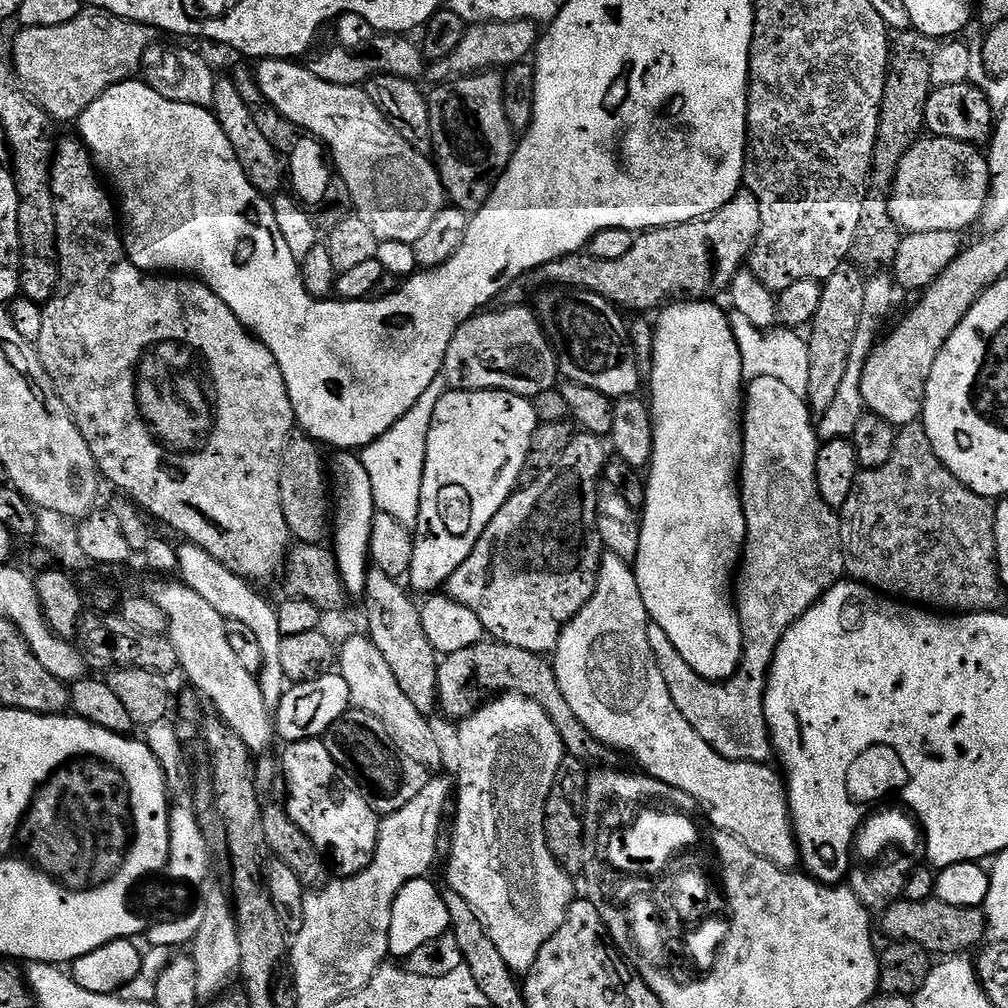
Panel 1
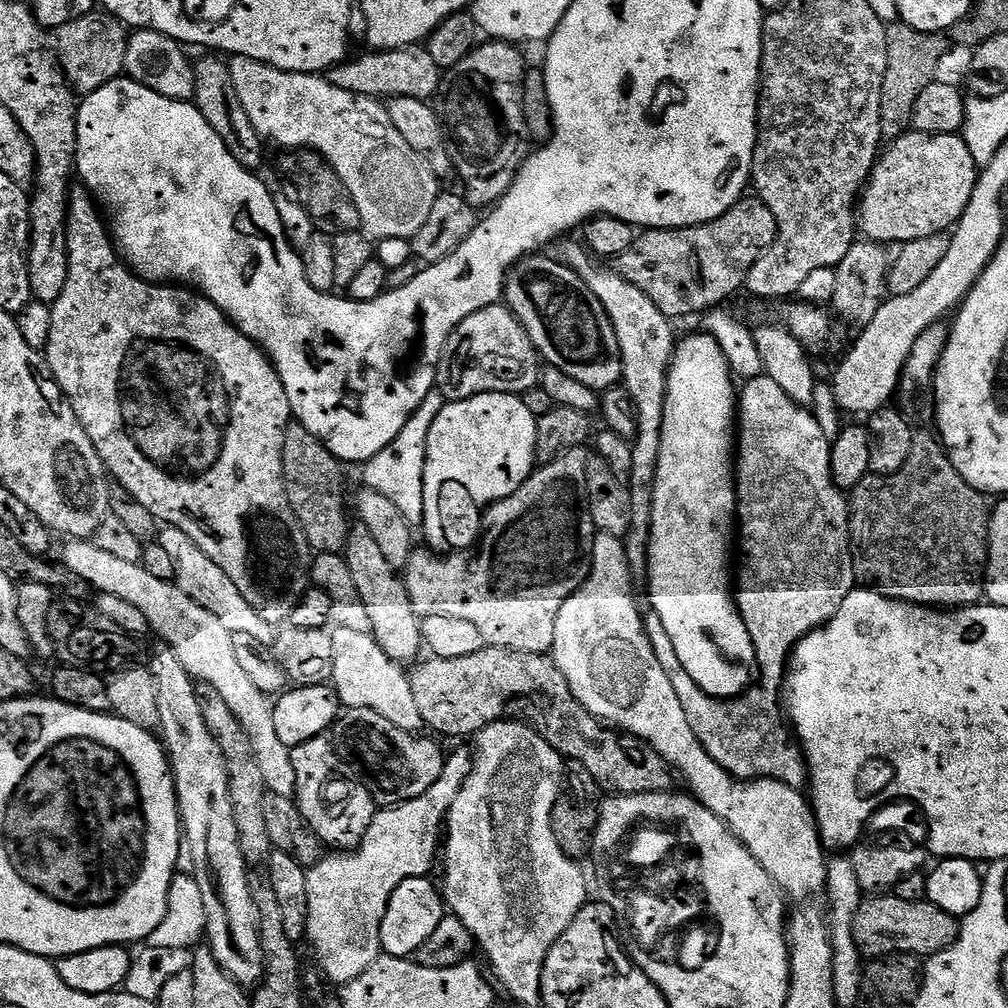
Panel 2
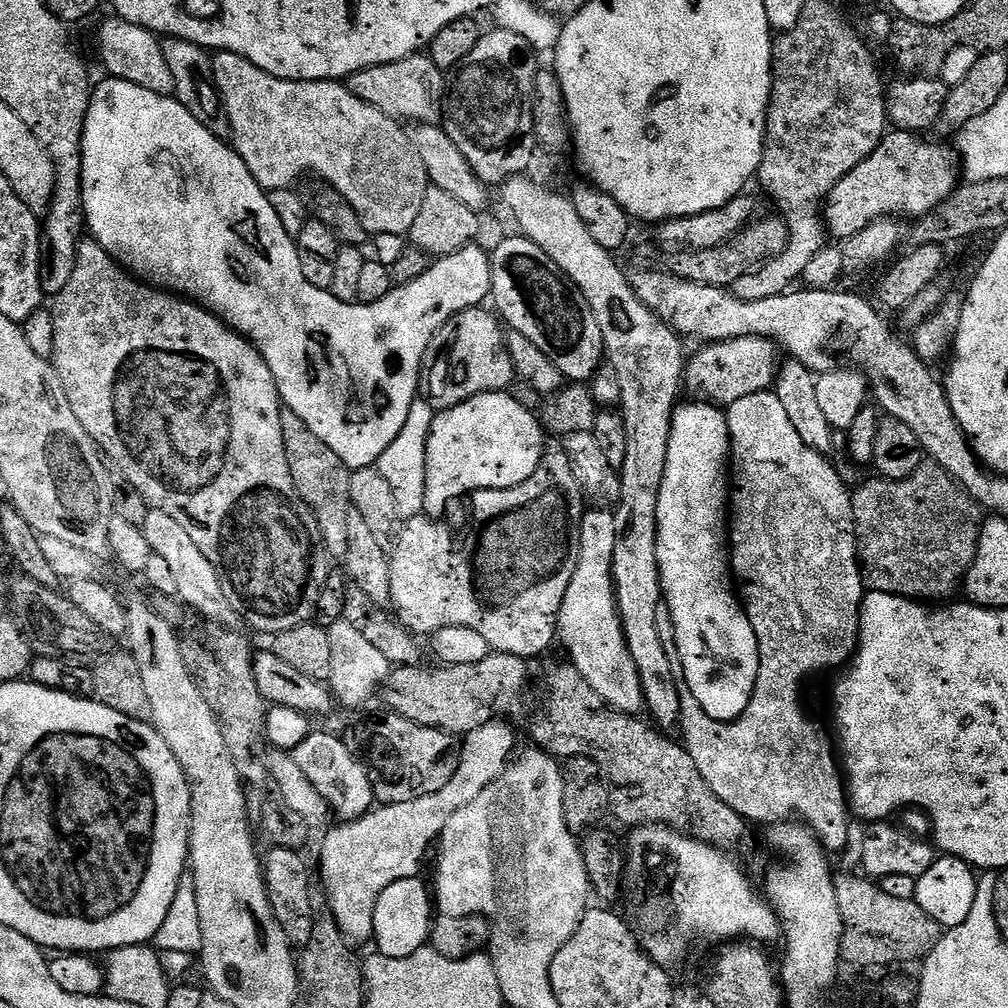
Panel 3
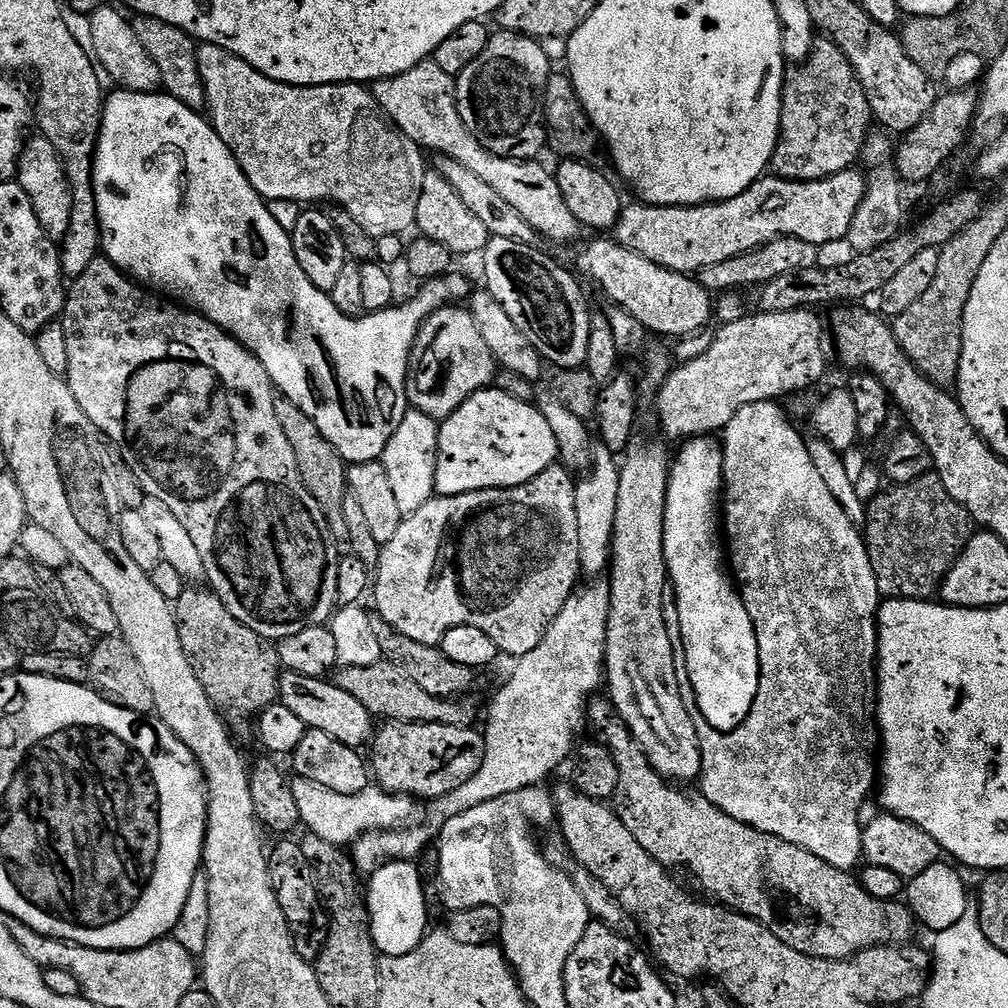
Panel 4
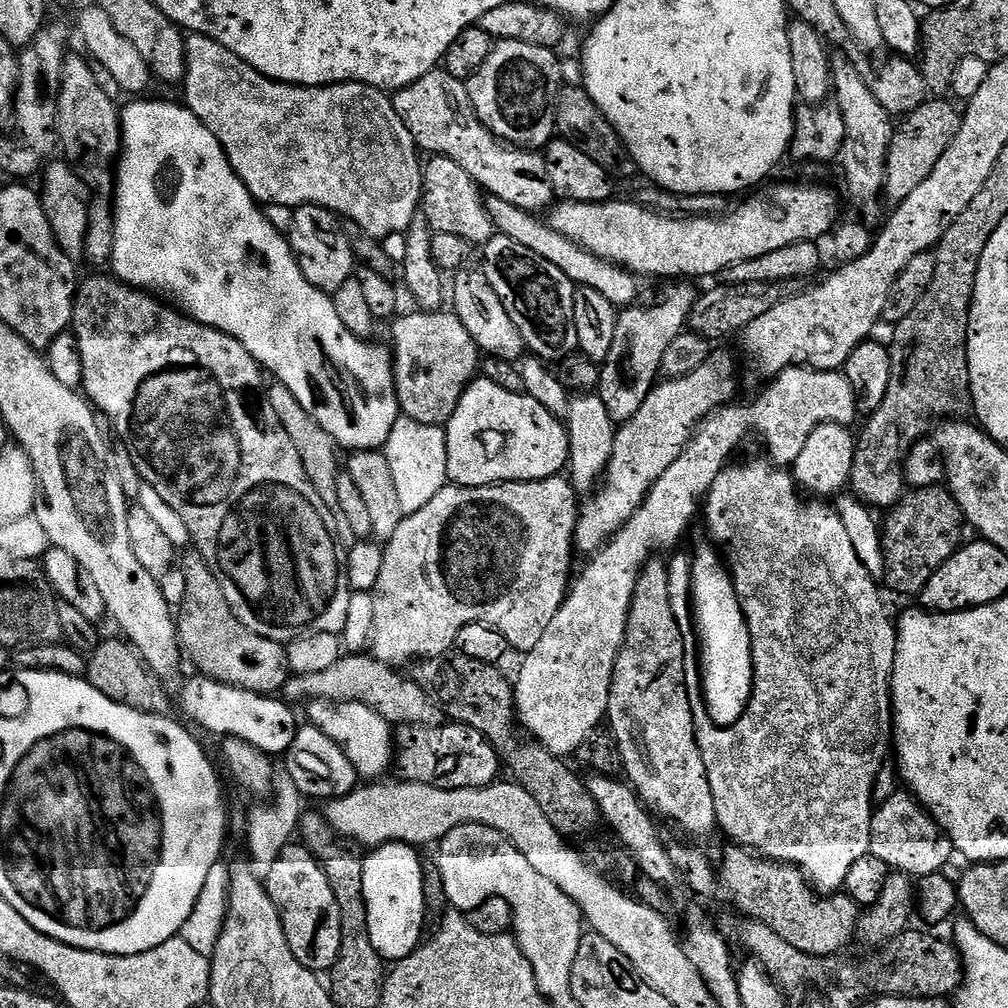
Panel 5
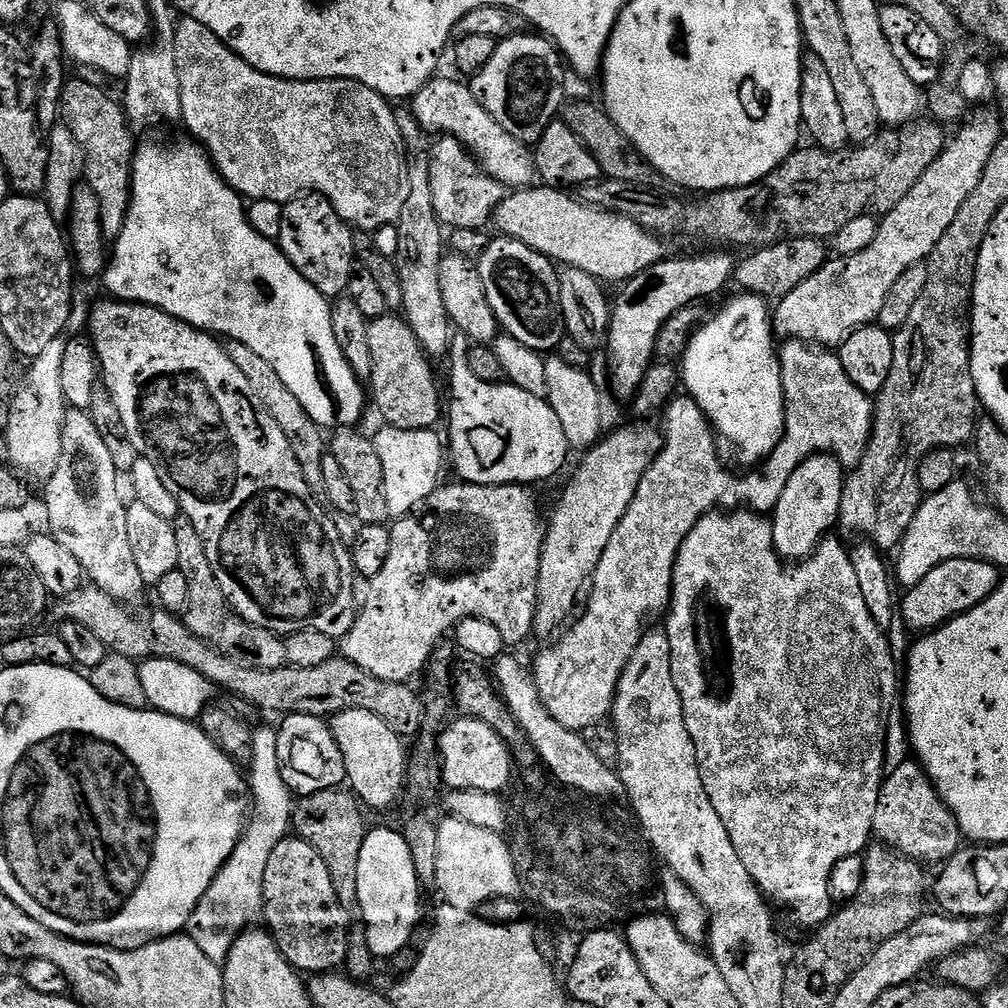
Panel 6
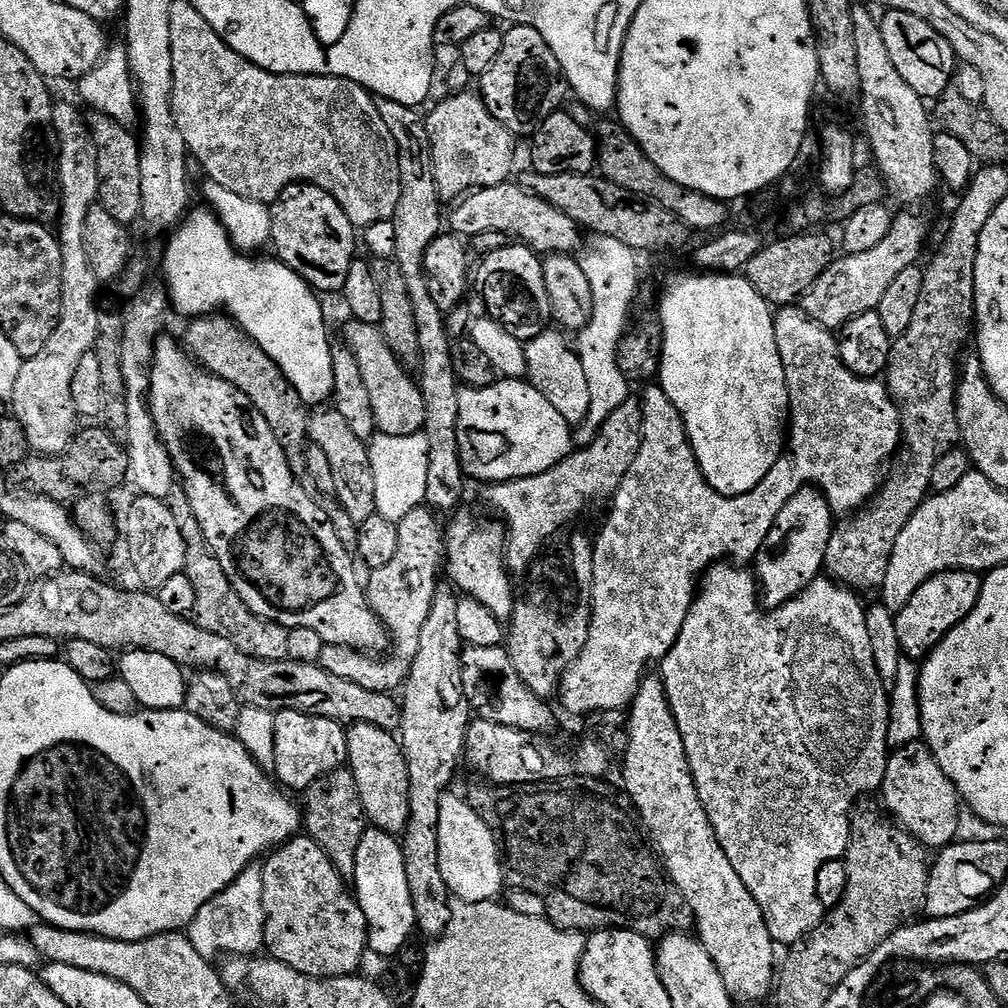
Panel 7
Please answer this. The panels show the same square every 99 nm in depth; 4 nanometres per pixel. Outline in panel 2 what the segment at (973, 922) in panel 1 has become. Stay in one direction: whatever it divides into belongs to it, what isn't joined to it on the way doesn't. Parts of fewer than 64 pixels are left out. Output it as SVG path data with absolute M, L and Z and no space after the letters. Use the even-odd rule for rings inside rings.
M889 894L869 896L861 903L852 923L852 933L864 958L895 956L898 952L931 958L956 943L960 937L960 924L957 917L946 914L946 910L928 903L927 899L902 902L902 898Z

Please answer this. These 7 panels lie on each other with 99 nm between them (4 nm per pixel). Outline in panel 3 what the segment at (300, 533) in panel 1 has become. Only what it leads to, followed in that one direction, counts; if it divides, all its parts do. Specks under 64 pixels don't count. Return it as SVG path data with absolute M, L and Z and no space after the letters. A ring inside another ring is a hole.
M282 411L282 438L286 446L286 462L290 462L290 478L294 478L302 502L310 506L318 522L324 548L333 561L343 561L349 545L350 514L354 510L350 498L352 472L342 458L338 458L338 454L334 454L334 450L330 450L330 446L326 446L326 442L322 442L322 438L298 418L298 414Z

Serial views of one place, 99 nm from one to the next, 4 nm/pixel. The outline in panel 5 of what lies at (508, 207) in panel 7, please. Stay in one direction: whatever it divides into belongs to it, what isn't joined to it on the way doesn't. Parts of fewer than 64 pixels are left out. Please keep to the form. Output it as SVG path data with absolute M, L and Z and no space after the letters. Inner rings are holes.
M776 184L773 188L767 188L760 190L765 192L752 194L757 196L749 195L749 200L738 205L733 212L728 210L719 216L651 212L631 199L613 198L602 204L579 204L565 200L547 213L546 223L562 238L610 264L624 268L637 278L719 277L730 266L738 266L738 262L750 262L750 258L774 254L774 250L782 250L782 246L807 240L814 242L836 227L836 215L840 208L830 189L815 188L812 184Z

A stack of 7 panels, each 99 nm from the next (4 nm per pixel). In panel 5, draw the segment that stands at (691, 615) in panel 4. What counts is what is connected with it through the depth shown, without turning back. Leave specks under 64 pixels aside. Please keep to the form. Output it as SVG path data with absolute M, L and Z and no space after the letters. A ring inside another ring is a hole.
M707 547L690 556L690 608L696 611L696 636L700 639L700 672L704 675L702 699L713 724L718 728L729 728L742 718L752 693L752 640L725 561L715 547Z

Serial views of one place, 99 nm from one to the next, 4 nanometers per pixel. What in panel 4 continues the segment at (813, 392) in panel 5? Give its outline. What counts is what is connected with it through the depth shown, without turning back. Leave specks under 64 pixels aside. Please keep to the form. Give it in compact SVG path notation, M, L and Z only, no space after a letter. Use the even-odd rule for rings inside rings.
M607 579L593 580L596 580L593 584L577 587L546 630L542 642L515 661L516 669L493 698L488 725L482 728L482 766L478 766L478 774L470 782L462 782L458 790L431 805L436 826L443 826L450 818L494 798L539 785L564 759L565 763L573 755L576 731L585 723L588 701L595 693L592 691L599 684L601 687L606 672L604 647L610 586Z

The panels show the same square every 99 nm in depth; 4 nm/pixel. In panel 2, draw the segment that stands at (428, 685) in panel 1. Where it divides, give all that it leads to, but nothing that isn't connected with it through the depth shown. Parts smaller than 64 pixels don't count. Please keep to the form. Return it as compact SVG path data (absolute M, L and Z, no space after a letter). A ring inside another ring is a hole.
M359 522L349 527L348 547L344 549L342 555L350 566L354 586L358 586L358 598L362 598L362 606L366 606L366 614L370 614L371 636L378 642L378 646L382 646L384 653L393 662L401 666L411 665L417 659L415 656L422 652L421 617L417 616L414 610L401 573L392 568L390 562L386 562L386 557L368 527Z

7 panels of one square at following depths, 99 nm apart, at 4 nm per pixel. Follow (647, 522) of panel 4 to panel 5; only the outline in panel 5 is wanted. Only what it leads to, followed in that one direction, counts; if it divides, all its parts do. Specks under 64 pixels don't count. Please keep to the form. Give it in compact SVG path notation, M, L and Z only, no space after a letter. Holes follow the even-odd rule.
M649 562L640 569L636 585L634 586L634 598L632 599L632 609L628 615L628 625L624 635L624 645L621 646L620 652L616 655L614 668L612 670L612 685L610 686L610 698L608 699L607 723L612 723L610 727L611 735L614 737L614 743L618 749L618 760L622 765L623 775L627 783L636 789L636 795L640 797L641 804L651 810L657 817L659 815L664 820L669 820L672 824L677 824L682 831L688 836L708 836L713 831L717 831L716 811L714 810L714 794L710 794L710 782L706 778L706 762L702 762L700 747L696 741L696 727L694 726L694 714L690 706L688 697L688 684L684 680L684 636L680 633L680 624L676 621L678 616L677 609L672 607L670 602L670 582L668 581L668 569L662 563Z

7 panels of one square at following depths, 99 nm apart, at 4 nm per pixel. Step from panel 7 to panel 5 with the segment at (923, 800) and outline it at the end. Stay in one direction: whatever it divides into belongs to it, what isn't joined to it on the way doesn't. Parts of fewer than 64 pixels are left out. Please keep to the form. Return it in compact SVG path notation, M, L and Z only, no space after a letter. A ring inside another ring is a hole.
M897 790L873 811L870 855L886 862L892 872L919 878L943 873L954 857L954 849L948 835L941 832L931 816L920 807L919 800L907 790Z

